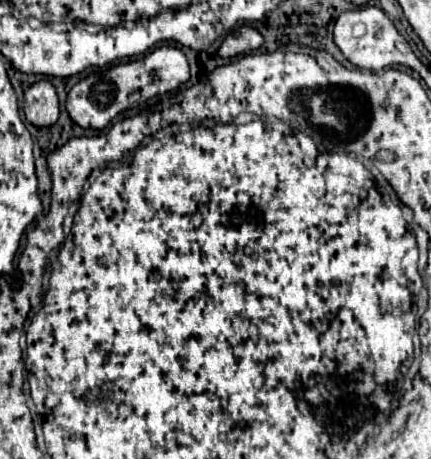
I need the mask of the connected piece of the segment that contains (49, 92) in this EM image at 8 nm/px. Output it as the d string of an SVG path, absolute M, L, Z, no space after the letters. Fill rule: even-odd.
M42 79L24 93L24 115L36 127L50 127L58 121L58 95L50 81Z

